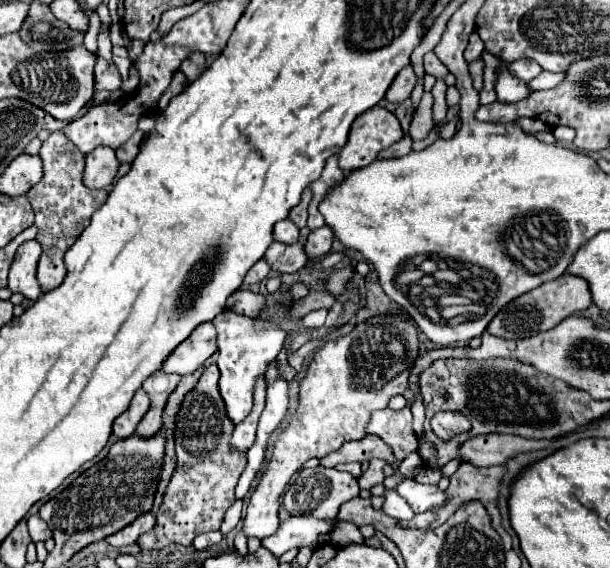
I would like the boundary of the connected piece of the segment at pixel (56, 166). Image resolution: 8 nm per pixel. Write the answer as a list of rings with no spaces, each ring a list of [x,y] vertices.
[[[55,131],[49,135],[47,141],[43,141],[39,149],[39,157],[43,161],[43,177],[27,193],[27,199],[35,213],[35,227],[39,229],[37,241],[43,247],[37,279],[41,283],[41,291],[47,293],[65,279],[67,269],[63,263],[63,255],[73,245],[73,241],[83,233],[83,229],[89,225],[91,215],[105,203],[107,193],[87,189],[83,185],[85,155],[79,151],[75,143],[71,143],[71,139],[63,131]]]

